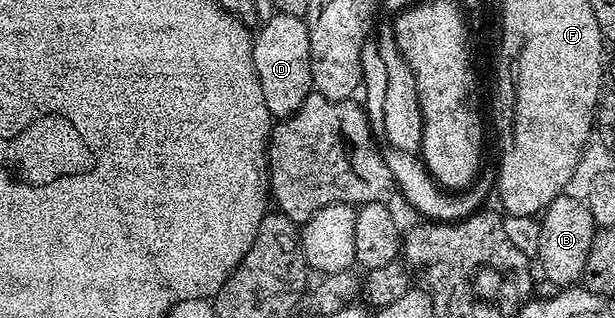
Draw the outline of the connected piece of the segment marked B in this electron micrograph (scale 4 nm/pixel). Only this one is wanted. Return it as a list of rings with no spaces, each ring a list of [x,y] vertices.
[[[571,193],[559,195],[543,211],[540,219],[540,240],[538,241],[539,274],[554,281],[561,289],[579,284],[584,277],[586,257],[590,257],[590,245],[598,228],[583,198],[575,199]]]

